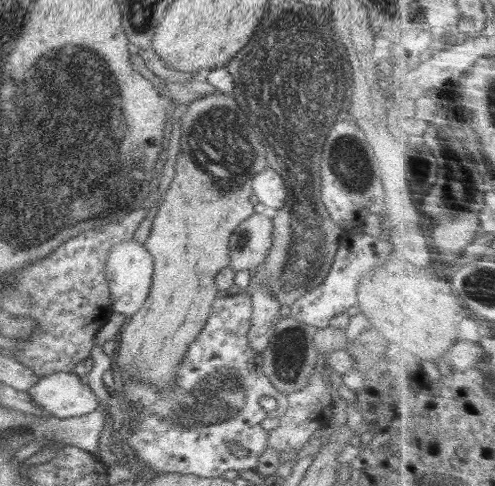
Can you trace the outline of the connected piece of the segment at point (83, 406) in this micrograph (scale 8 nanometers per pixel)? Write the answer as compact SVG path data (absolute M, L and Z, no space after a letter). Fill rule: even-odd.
M58 372L41 376L27 392L31 395L34 403L37 403L49 415L54 415L60 419L80 417L101 408L93 389L87 384L87 378L77 376L72 372Z

